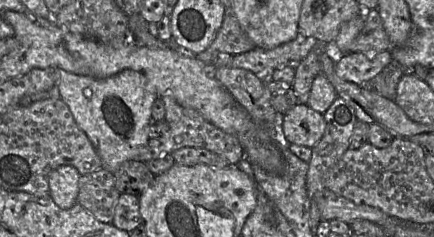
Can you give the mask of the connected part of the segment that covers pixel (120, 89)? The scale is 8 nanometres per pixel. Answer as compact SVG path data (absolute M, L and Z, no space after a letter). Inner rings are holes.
M54 69L60 99L69 107L76 125L86 134L98 156L102 168L112 174L129 160L138 160L149 141L148 126L155 93L147 90L146 77L126 69L104 79L77 75L63 69Z

